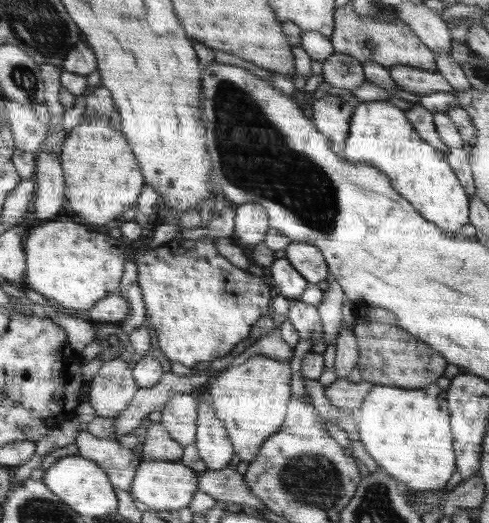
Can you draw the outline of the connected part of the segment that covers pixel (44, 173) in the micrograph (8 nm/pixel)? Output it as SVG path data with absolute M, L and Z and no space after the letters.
M55 151L38 153L38 197L34 202L32 225L55 220L68 199L68 184L64 172L62 157Z

